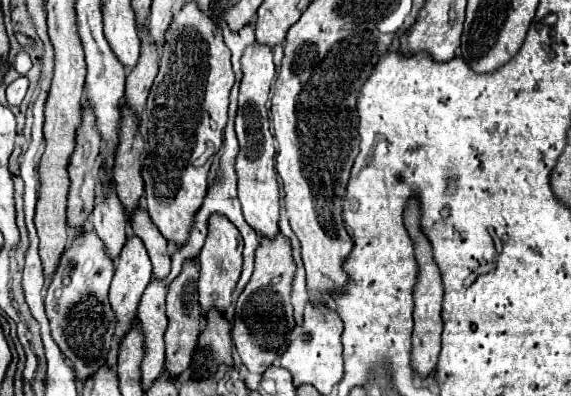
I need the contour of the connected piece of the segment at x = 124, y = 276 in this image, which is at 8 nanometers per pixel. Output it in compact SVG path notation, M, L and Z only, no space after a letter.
M131 234L131 236L127 236L125 246L121 248L121 256L115 262L115 276L113 276L111 290L109 290L109 302L111 302L111 308L113 308L115 316L117 316L117 334L115 334L117 342L129 330L131 322L135 322L137 304L139 304L141 292L145 290L145 284L149 280L151 280L151 260L149 260L149 256L145 252L145 244L143 244L143 240L139 236Z

